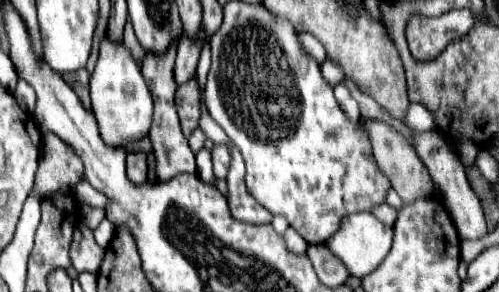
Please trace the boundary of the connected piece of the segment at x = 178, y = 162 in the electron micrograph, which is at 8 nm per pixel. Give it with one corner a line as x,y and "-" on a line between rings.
176,47
170,49
166,55
156,55
150,53
142,61
142,77
152,93
154,101
154,119
152,127
148,131
156,155
156,181
164,183
166,179
174,179
180,173
192,173
196,175
196,161
194,153
188,147
188,139
182,135
180,121
176,115
176,105
174,105
174,93
176,93
176,81
174,81
174,57
176,57

